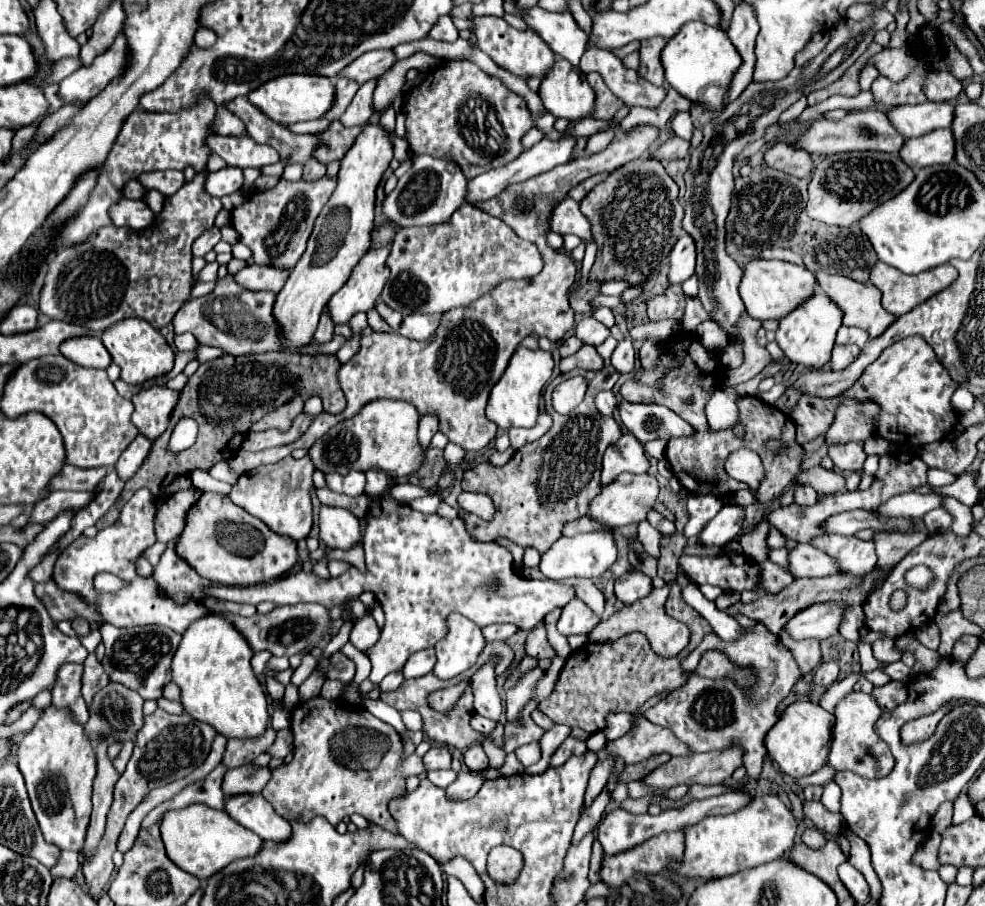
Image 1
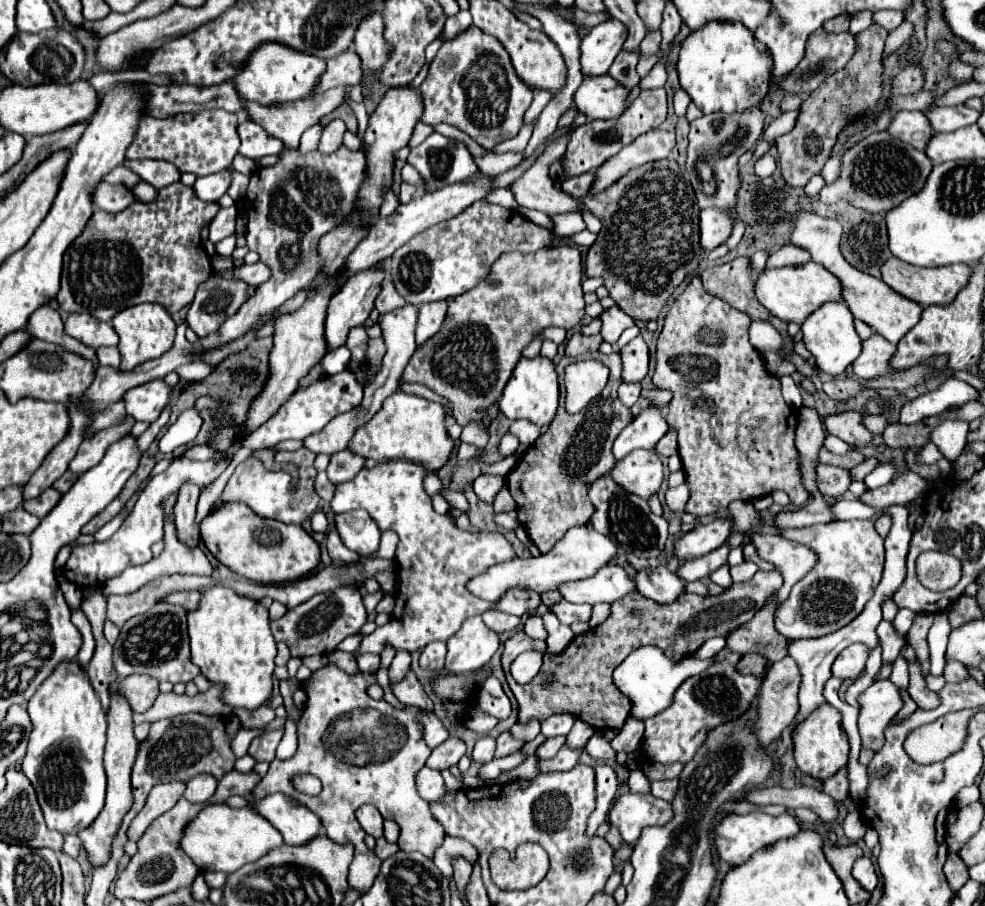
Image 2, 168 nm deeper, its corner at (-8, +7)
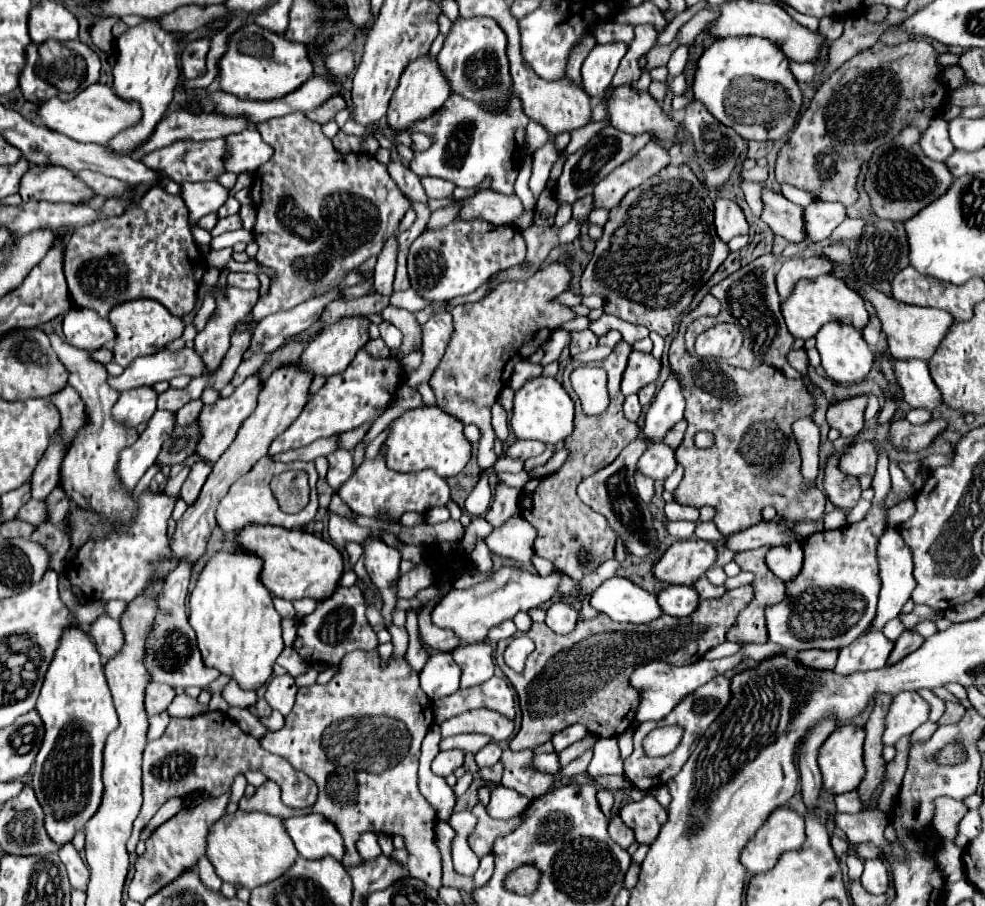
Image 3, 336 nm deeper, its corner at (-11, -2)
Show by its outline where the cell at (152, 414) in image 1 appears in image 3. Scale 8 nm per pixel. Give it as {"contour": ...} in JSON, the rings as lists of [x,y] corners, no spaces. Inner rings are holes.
{"contour":[[[152,387],[124,391],[112,409],[114,421],[124,423],[126,427],[148,423],[156,411],[156,399],[158,399],[158,393]]]}

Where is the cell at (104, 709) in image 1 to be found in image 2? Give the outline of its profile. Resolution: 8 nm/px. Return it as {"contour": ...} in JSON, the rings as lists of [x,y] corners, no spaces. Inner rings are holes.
{"contour":[[[139,674],[117,680],[117,692],[121,692],[121,696],[125,696],[129,706],[137,714],[147,712],[153,706],[155,698],[159,694],[157,686],[159,686],[159,682],[155,678],[139,676]]]}

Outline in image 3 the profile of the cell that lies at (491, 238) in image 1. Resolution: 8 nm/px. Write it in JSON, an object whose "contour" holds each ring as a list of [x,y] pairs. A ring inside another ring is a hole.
{"contour":[[[452,221],[440,231],[424,231],[410,247],[408,273],[412,289],[426,301],[448,301],[476,291],[490,275],[522,263],[526,243],[510,225],[496,227],[486,221]]]}

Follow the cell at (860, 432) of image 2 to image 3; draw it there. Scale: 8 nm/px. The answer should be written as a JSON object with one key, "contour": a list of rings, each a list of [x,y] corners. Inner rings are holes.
{"contour":[[[866,395],[830,403],[826,413],[828,425],[836,427],[842,433],[842,437],[854,437],[864,427],[864,409],[866,409]]]}

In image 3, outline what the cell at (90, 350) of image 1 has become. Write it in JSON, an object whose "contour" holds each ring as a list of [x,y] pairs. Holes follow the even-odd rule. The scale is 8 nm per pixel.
{"contour":[[[72,309],[64,315],[64,335],[66,341],[82,351],[92,353],[94,349],[100,349],[102,345],[114,341],[116,333],[108,319],[100,317],[98,313],[92,313],[92,309]]]}

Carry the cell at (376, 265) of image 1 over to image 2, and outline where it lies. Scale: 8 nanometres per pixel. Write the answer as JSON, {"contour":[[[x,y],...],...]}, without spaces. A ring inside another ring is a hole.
{"contour":[[[375,264],[373,268],[367,268],[365,272],[357,272],[357,276],[351,276],[343,284],[343,288],[331,298],[327,308],[327,320],[325,320],[325,338],[327,338],[329,350],[343,346],[351,328],[365,324],[365,320],[369,318],[369,312],[375,308],[375,298],[381,292],[381,280],[385,280],[385,268]]]}

